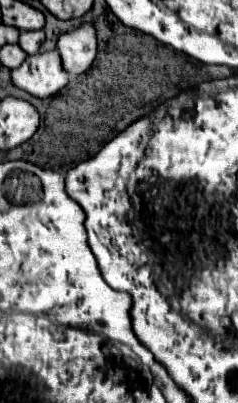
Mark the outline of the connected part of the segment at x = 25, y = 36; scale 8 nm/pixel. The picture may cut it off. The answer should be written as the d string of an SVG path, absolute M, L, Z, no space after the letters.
M37 30L37 32L21 32L19 46L27 54L37 54L39 52L39 46L43 44L43 40L45 40L45 32L43 30Z

